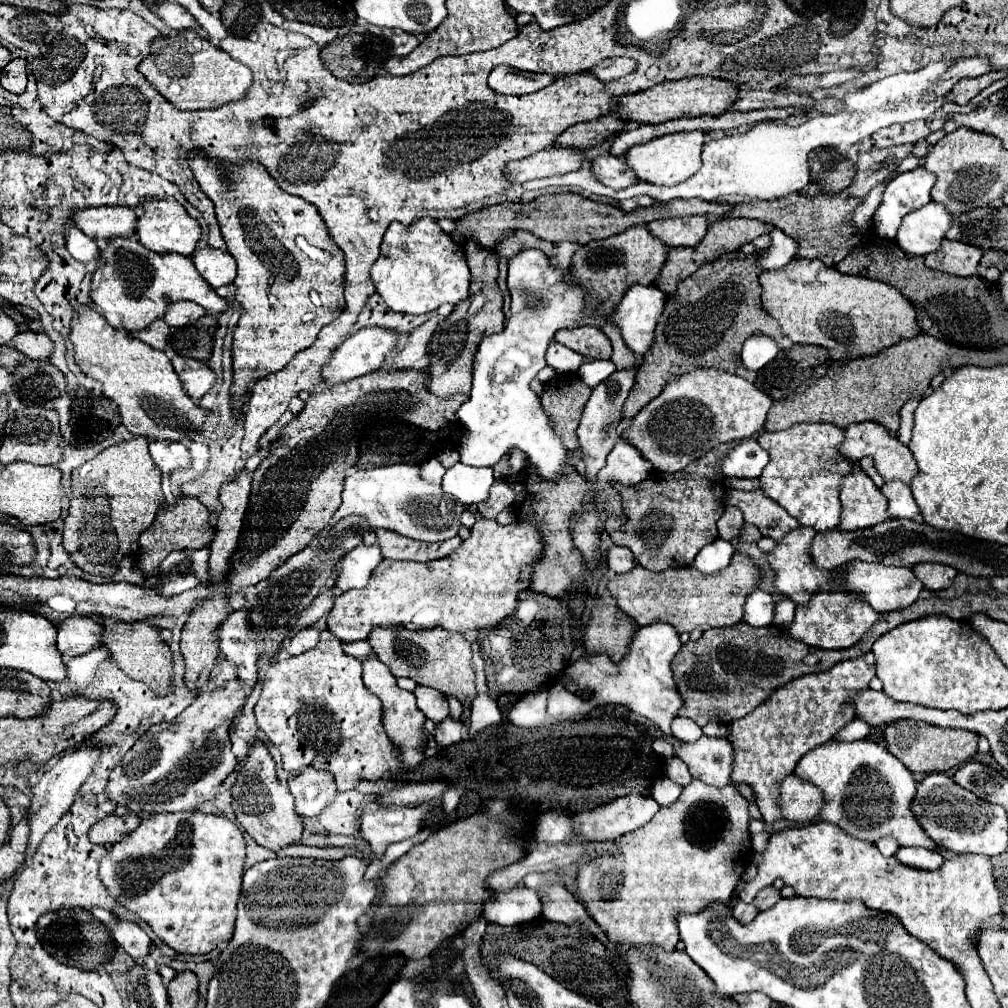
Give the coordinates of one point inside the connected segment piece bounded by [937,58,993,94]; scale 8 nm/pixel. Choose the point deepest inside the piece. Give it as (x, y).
(968, 67)

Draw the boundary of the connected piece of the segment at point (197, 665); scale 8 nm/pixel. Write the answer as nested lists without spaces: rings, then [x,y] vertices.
[[[213,596],[205,602],[201,602],[189,616],[187,624],[183,626],[183,632],[181,632],[181,654],[183,654],[183,660],[185,660],[185,686],[189,690],[195,690],[197,694],[201,694],[207,686],[207,680],[209,680],[209,672],[215,664],[215,658],[219,656],[219,646],[217,646],[217,640],[213,638],[217,626],[221,620],[225,620],[227,616],[231,614],[231,608],[229,608],[229,600],[223,598],[223,596]]]

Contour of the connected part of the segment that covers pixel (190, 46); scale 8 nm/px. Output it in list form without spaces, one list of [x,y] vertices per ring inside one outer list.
[[[191,30],[153,40],[151,54],[137,68],[179,110],[205,110],[241,100],[253,80],[253,72],[245,64],[233,60],[227,52]]]

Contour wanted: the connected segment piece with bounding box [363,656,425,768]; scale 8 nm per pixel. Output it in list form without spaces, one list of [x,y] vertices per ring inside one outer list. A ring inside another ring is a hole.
[[[365,658],[363,660],[363,682],[367,686],[367,690],[371,690],[373,694],[377,694],[383,702],[383,712],[385,712],[385,730],[391,738],[393,744],[397,744],[397,748],[401,750],[401,758],[403,758],[403,764],[407,768],[415,768],[417,764],[423,762],[423,752],[421,752],[421,744],[423,744],[423,738],[421,738],[421,728],[423,728],[423,722],[425,722],[425,714],[417,708],[415,704],[415,696],[413,692],[405,692],[397,686],[397,678],[389,672],[389,668],[377,658]]]

